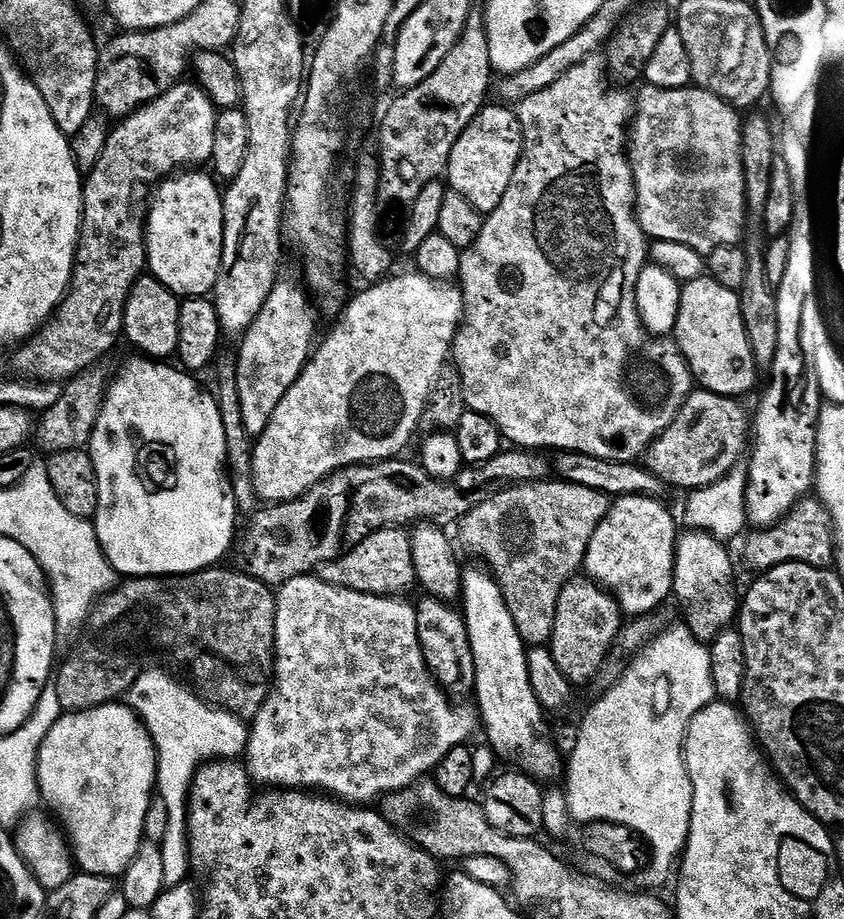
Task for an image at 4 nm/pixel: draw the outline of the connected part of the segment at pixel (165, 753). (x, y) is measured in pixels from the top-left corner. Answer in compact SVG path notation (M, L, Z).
M170 672L143 674L132 687L131 693L135 696L139 694L130 707L139 717L155 747L156 794L159 799L189 799L196 774L204 763L220 758L228 762L237 759L237 717L229 711L205 704L189 685Z

